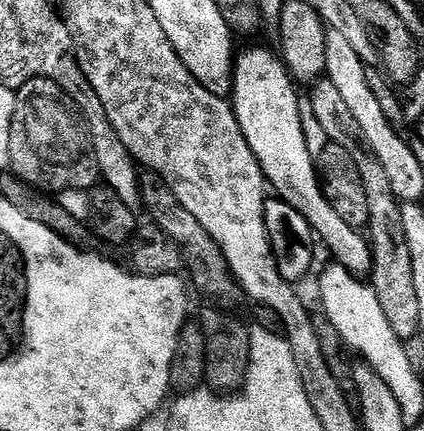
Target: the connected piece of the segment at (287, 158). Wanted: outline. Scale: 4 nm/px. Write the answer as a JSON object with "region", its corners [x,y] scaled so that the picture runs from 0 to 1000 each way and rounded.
{"region":[[[618,111],[571,118],[554,137],[545,193],[542,237],[559,269],[568,309],[587,343],[604,357],[620,411],[649,452],[675,476],[689,478],[726,515],[743,550],[750,548],[797,610],[842,645],[870,638],[880,585],[861,545],[835,531],[802,497],[785,487],[764,459],[752,432],[741,364],[726,348],[717,320],[715,288],[705,269],[705,216],[691,206],[696,193],[663,137]]]}

